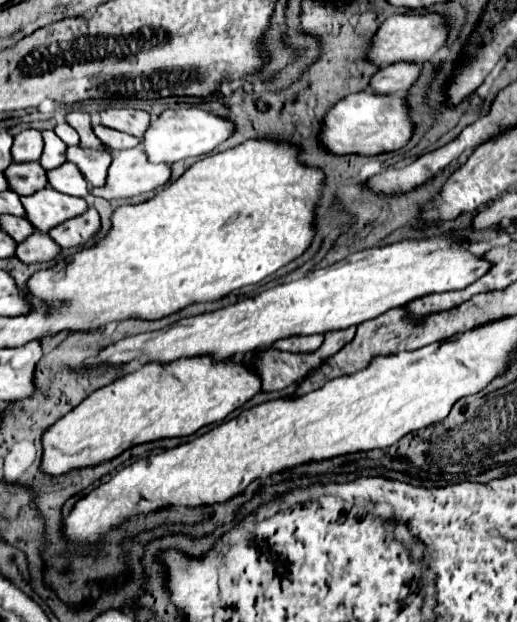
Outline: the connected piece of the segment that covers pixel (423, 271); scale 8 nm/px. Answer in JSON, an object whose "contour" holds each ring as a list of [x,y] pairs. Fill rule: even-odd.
{"contour":[[[442,236],[430,240],[404,240],[386,248],[366,248],[350,254],[344,260],[314,270],[304,278],[264,290],[254,298],[246,298],[216,312],[182,318],[172,326],[156,332],[124,338],[110,344],[98,356],[82,362],[82,368],[122,366],[124,372],[134,364],[164,362],[170,364],[190,356],[210,356],[214,362],[234,356],[244,356],[260,348],[268,348],[290,336],[312,336],[358,326],[390,308],[406,306],[408,302],[436,294],[462,290],[490,270],[490,262],[464,250],[460,242]]]}

